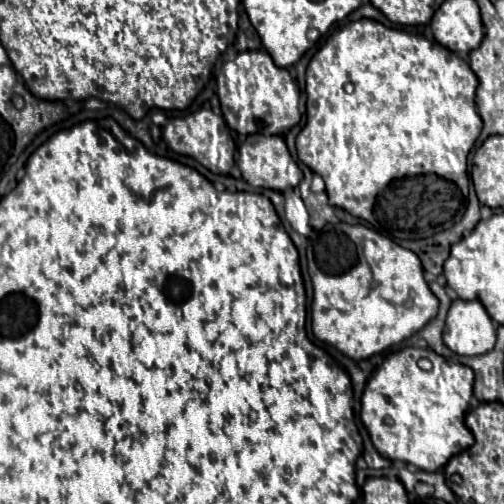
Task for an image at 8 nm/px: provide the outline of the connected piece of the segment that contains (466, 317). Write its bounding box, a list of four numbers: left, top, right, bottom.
[443,300,496,356]

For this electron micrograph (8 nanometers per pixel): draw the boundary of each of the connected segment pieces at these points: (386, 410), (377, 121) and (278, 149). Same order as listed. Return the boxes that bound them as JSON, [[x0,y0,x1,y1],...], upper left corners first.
[[361,348,475,472],[297,18,481,240],[239,134,303,192]]

